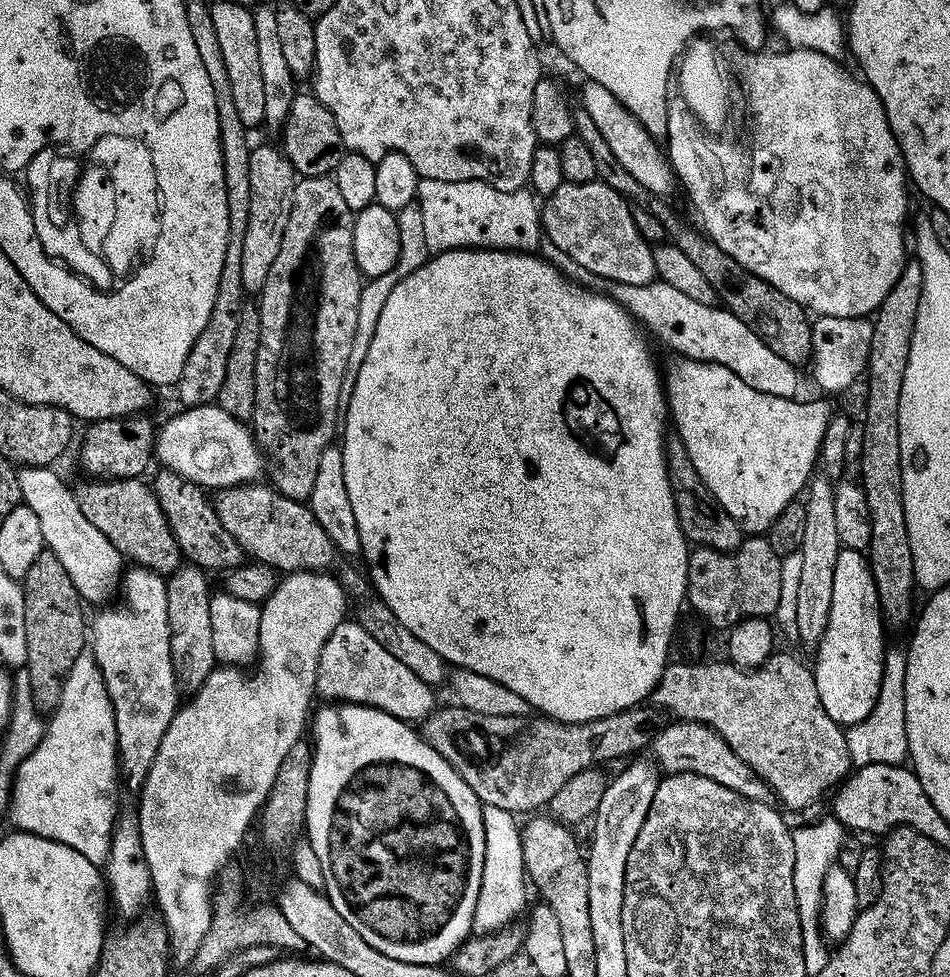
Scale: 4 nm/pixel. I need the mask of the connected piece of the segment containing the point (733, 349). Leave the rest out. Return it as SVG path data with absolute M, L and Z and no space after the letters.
M659 278L642 286L600 280L598 288L604 295L617 300L645 329L650 332L652 330L653 337L656 335L662 343L677 348L681 357L726 366L731 372L738 374L738 378L742 378L746 386L754 386L754 390L762 394L795 397L799 393L796 392L800 388L797 365L770 350L759 334L754 333L750 326L746 326L745 322L740 321L724 306L702 306L702 302L689 298L682 294L682 290Z

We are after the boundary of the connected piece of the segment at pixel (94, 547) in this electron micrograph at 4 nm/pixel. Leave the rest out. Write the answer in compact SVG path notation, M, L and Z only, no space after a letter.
M21 467L17 473L23 505L34 510L41 525L45 547L58 554L58 562L70 574L70 582L78 590L81 601L100 604L117 595L122 584L120 552L82 513L77 493L68 488L53 467Z

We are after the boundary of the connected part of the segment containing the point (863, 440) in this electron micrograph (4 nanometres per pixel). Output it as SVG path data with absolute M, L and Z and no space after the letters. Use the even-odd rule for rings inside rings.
M908 258L904 261L904 269L902 274L898 274L898 282L894 282L894 286L890 290L890 294L886 294L886 298L882 298L882 302L876 307L874 313L873 337L870 339L870 350L868 365L866 369L866 379L868 378L868 397L864 400L864 429L860 432L860 476L858 482L864 488L866 494L866 503L870 505L870 542L866 549L868 557L868 565L872 568L872 577L874 578L874 586L878 590L878 598L880 599L880 610L885 621L891 620L908 620L911 621L914 616L914 608L912 612L912 592L916 588L916 579L914 578L914 562L910 554L910 534L906 534L906 510L902 506L902 454L900 453L900 443L898 442L898 398L902 398L902 378L906 378L906 362L910 362L910 342L914 338L914 322L918 318L918 302L922 298L922 266L914 258Z

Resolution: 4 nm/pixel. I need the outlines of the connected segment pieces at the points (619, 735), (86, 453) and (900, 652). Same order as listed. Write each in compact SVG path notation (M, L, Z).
M451 706L452 708L437 707L429 714L419 725L418 731L434 750L438 750L438 754L442 754L442 758L446 758L446 762L450 762L450 766L454 766L454 770L462 778L462 782L466 782L466 786L470 786L470 790L474 790L474 794L478 797L481 804L489 804L490 806L498 806L498 810L506 810L513 814L521 814L520 812L535 813L543 806L551 805L554 794L558 794L558 790L562 790L562 786L566 786L566 782L570 782L570 778L574 778L574 774L578 774L583 768L590 768L593 765L604 766L607 760L618 760L622 756L625 758L635 757L641 753L642 748L647 749L652 741L656 738L656 733L661 731L662 719L661 713L652 706L637 706L628 708L625 712L615 712L612 716L606 718L598 718L591 724L564 724L560 720L551 718L536 718L540 720L532 720L528 716L512 716L512 717L495 717L489 714L474 713L473 710L461 708L459 706Z
M147 415L115 416L109 420L94 420L84 432L84 445L80 448L80 464L92 478L127 480L145 474L148 463L153 463L156 447L157 425L147 420Z
M903 647L896 648L884 657L884 677L874 710L862 722L847 729L848 753L853 765L890 763L903 765L908 760L906 738L906 666L908 657Z

